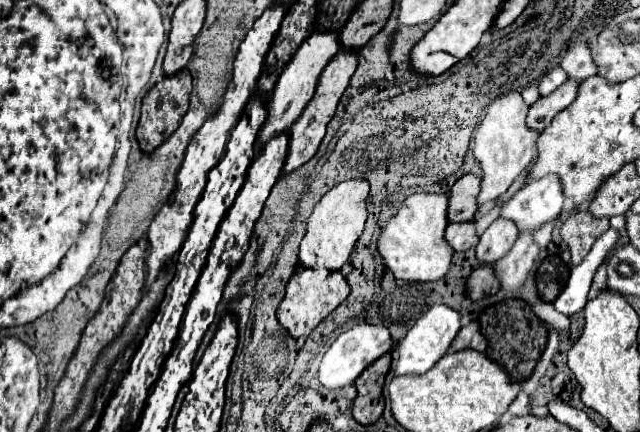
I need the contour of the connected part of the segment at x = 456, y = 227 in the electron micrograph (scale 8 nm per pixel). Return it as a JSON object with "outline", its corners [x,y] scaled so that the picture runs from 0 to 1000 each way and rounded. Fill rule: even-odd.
{"outline":[[[723,512],[723,516],[705,516],[695,535],[695,553],[708,567],[711,581],[730,581],[745,567],[748,544],[742,512]]]}

